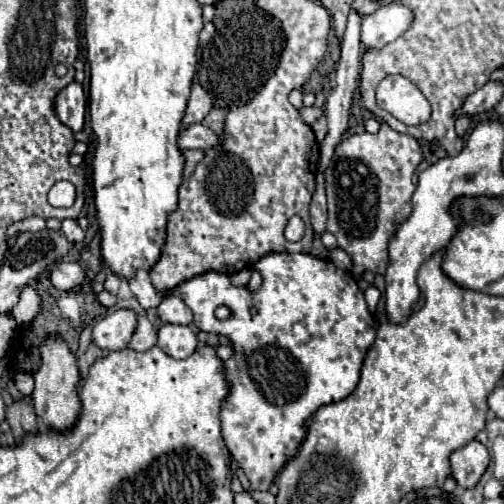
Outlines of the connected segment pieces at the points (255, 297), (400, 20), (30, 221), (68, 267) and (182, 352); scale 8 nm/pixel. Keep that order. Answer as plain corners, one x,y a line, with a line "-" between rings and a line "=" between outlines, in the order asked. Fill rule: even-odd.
270,253
258,261
258,271
262,273
262,285
256,291
234,287
228,275
202,273
180,283
174,293
194,311
194,323
200,331
224,335
232,343
234,355
224,361
224,377
230,391
220,407
222,437
232,457
244,469
250,489
268,491
278,471
296,455
312,413
322,405
342,401
356,389
364,353
376,339
376,319
368,311
364,293
354,277
328,259
318,259
310,253
-
220,305
232,311
224,321
214,315
=
390,3
380,7
376,13
362,19
360,39
366,49
382,49
384,45
392,43
404,29
408,29
412,21
412,13
402,3
=
32,216
29,217
28,219
19,221
18,223
14,223
10,227
8,227
6,231
6,239
15,236
17,233
36,232
41,231
42,229
45,228
46,228
45,219
38,216
=
56,263
50,269
50,281
60,291
78,291
86,281
84,269
80,263
=
162,325
158,329
158,343
156,345
174,359
186,359
196,351
198,339
196,339
196,331
192,327

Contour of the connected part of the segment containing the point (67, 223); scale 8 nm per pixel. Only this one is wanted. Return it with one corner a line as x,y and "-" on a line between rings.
64,219
62,221
62,231
70,241
84,241
84,237
86,237
86,231
78,225
76,219

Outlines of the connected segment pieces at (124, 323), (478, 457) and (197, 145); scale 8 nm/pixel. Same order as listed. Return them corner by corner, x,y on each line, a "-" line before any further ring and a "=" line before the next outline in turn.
118,309
100,319
92,331
92,341
104,351
124,349
138,327
138,315
132,309
=
476,439
470,441
468,445
456,449
450,455
452,477
464,489
476,487
476,483
480,481
480,477
484,475
484,471
488,467
488,463
490,463
490,453
488,453
486,445
482,445
=
190,125
188,129
182,131
178,145
180,145
180,149
208,151
218,145
218,137
204,125

